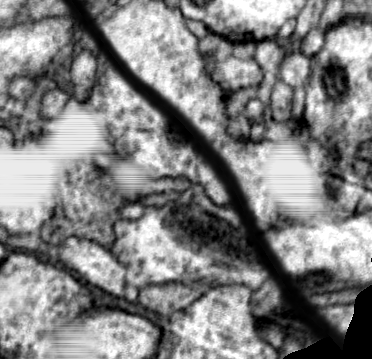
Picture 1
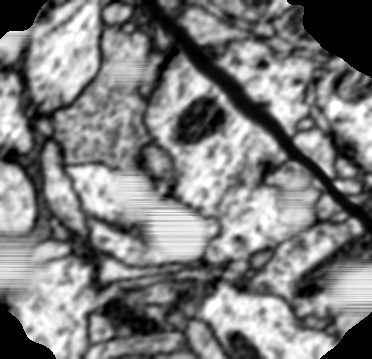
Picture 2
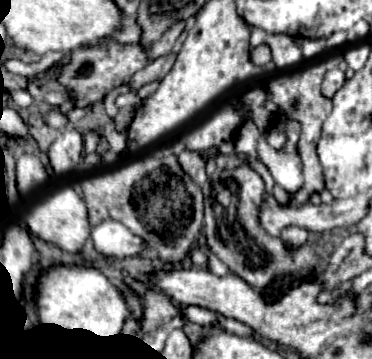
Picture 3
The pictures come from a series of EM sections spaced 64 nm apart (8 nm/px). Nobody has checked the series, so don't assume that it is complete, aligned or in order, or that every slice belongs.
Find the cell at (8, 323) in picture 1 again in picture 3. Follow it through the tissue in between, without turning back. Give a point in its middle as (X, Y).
(19, 251)

